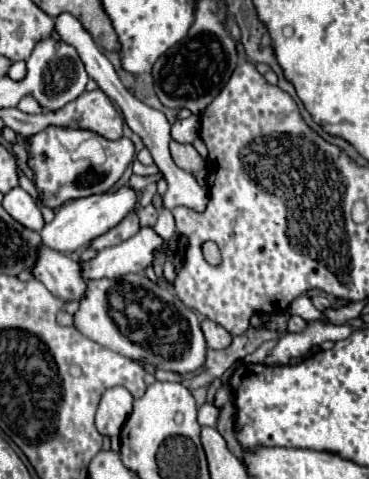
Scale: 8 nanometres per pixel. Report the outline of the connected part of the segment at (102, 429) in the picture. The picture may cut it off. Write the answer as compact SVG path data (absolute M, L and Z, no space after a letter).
M113 387L107 389L101 397L95 425L101 435L117 437L121 431L121 425L129 417L133 409L133 397L125 387Z

